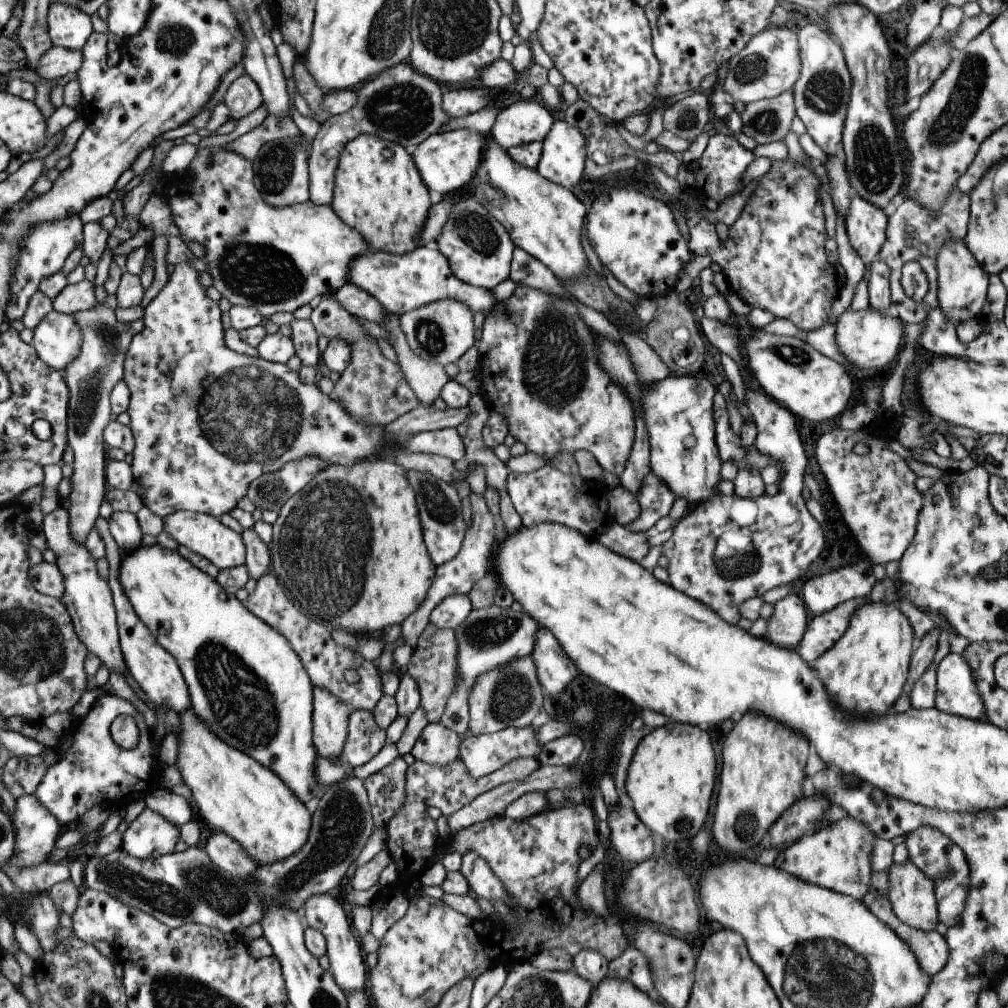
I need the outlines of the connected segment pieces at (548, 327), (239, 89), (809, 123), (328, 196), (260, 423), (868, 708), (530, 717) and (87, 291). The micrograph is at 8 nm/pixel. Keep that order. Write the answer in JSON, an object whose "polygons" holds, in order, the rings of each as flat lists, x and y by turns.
{"polygons":[[[516,285,514,293,504,303,497,305,490,313,484,314,481,336,478,336,478,340,476,346,478,352,477,365,471,373,480,379,479,394,490,411,499,413,505,419,508,434,514,438,515,442,521,442,527,453,536,454,545,462,549,462,559,453,571,455,575,451,587,451,595,457,597,464,605,472,610,472,615,476,619,476,623,472,634,437,634,408,624,388,613,382,611,377,604,373,603,369,600,369,600,364,596,361,596,342,592,330,579,316,576,304,573,301,531,287]],[[246,74,236,78,222,98,222,103,229,109,230,119,233,120,247,116,262,103,257,85]],[[810,23,796,28,795,33,800,71,791,89,794,112,804,124,806,133,828,157,841,152,842,128,850,95,850,74,839,45,826,29]],[[401,61,400,63,394,64,385,70,376,74,373,78,366,80,363,84,358,86,355,89,356,92,356,101,353,103,351,108,348,108,345,112,342,112,338,115,333,115,327,117,325,120,319,123,319,131,315,133,313,139,311,140,311,150,308,156,308,199,316,205,329,205,332,199,332,188,334,185,334,172,338,163,338,158,340,152,343,150,344,144,347,141,353,140,356,136,359,135,373,135,377,138,382,138,384,141,389,141,392,143,399,143,403,148,411,146,412,143,418,145,420,142,423,142,428,136,439,133,439,128,441,128,450,116,444,114,443,109,441,108,442,103,442,91,444,87,437,84,437,82,431,80,429,77,426,77,424,74,418,73,408,62]],[[179,263,174,266,173,273,168,276,165,285,157,293,157,295,143,309,143,324,144,329,136,334,133,334,130,340,128,349,125,353,124,363,122,366,122,381,125,383,130,394,126,413,129,415,130,428,134,447,132,450,132,462,130,464,131,474,134,480,132,490,138,495,149,512,152,512,155,517,162,519,171,513,177,511,191,511,194,513,205,513,212,517,219,518,221,514,225,514,236,504,241,498,246,496,246,490,249,483,259,478,261,474,279,470,286,462,298,461,301,457,317,457,320,461,325,461,329,464,341,465,349,467,355,462,363,462,372,458,385,456,385,459,393,458,399,451,404,453,425,453,439,455,450,458,453,462,463,458,464,446,453,427,437,429,434,431,423,431,411,436,404,442,387,443,383,439,383,427,374,427,358,423,354,418,339,406,339,403,331,396,327,396,319,391,316,384,305,384,299,380,298,374,291,371,283,363,267,362,257,357,250,357,244,354,236,353,226,347,223,340,224,330,219,321,220,311,217,307,217,302,214,302,205,296,205,288,197,282,197,271,191,268,187,263]],[[868,601,850,616,848,627,831,648,817,657,810,666,823,682,827,694,843,706,857,710,855,714,885,714,902,690,907,678,911,653,915,649,913,629,897,604]],[[529,654,478,675,467,697,468,733,486,735,507,727,526,727,538,723,543,715,542,698,534,670,534,662]],[[86,280,74,284,66,284,61,292,52,298,52,309,61,314,91,308,95,303,94,285]]]}

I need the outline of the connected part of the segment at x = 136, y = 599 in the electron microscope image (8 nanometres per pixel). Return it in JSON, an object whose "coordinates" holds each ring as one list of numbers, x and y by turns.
{"coordinates":[[157,544,150,546,139,545,133,552,129,551,121,556,118,568,118,581,125,598,129,601,137,618,147,627,147,630,155,637,155,640,175,659,188,690,190,707,196,714,196,717,199,717,200,721,203,721,204,725,207,725,208,729,226,745,248,754,253,760,274,772,300,803,307,804,311,798,315,798,315,794,319,792,322,786,320,786,316,779,316,750,312,741,311,713,313,686,301,661,297,658,295,652,291,650,289,643,274,628,267,626,262,620,251,614,234,594,225,592,213,577,195,568,175,549,164,549]]}

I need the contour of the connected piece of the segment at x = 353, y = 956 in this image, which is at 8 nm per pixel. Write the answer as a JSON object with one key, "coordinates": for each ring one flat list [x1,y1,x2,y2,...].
{"coordinates":[[321,893,307,898,299,908,300,918,307,927,318,930,326,942,326,955,328,958,328,971,332,974,333,980,337,986,344,992,345,996,351,991,360,991,366,993,365,972,366,964,361,956,361,947,357,940,351,934,347,916,343,912,343,908,329,893]]}

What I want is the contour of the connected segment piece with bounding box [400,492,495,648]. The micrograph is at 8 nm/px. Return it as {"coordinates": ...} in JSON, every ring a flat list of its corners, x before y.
{"coordinates":[[470,492,468,501,470,504,470,523,466,527,459,552,451,560,434,568,434,577,425,600,400,624,400,636,403,638,404,644,411,648,415,646,417,639,423,632,424,625,428,622,428,613,435,608,438,602,452,594,469,594,472,586,491,569,491,556,493,546,495,546,493,538,494,518,481,495]]}

